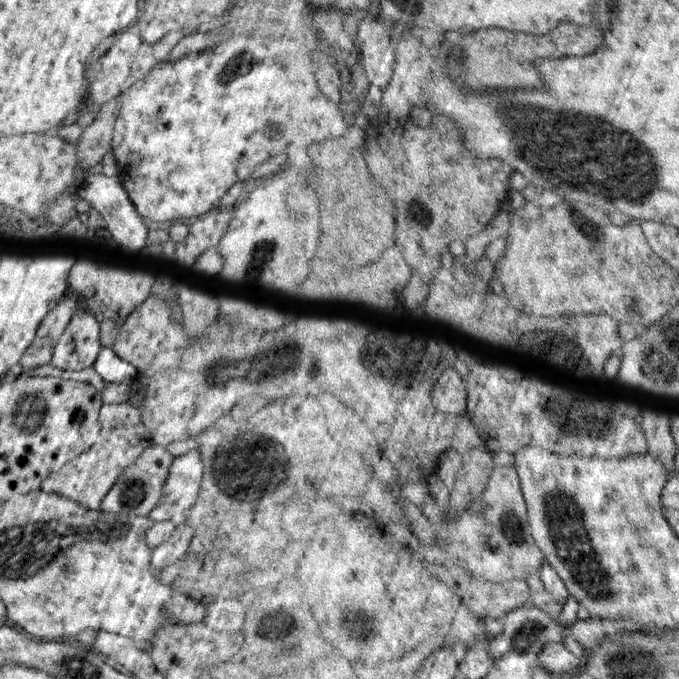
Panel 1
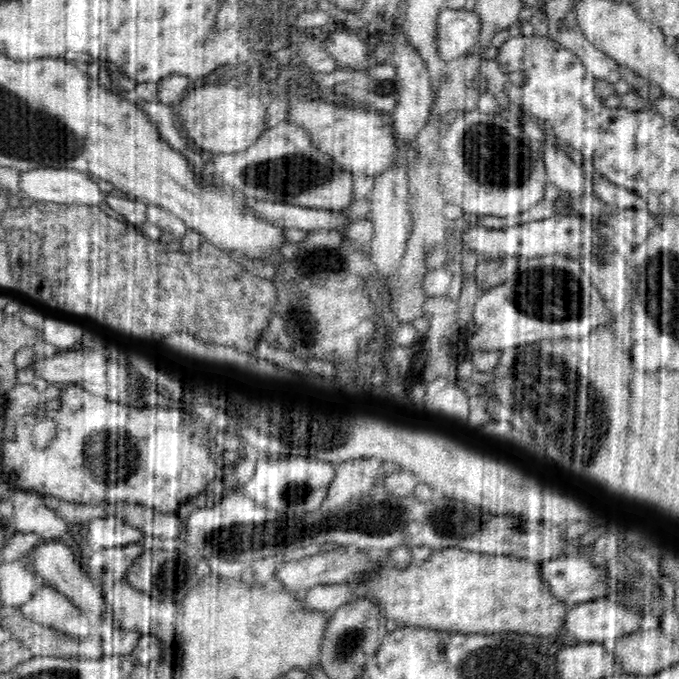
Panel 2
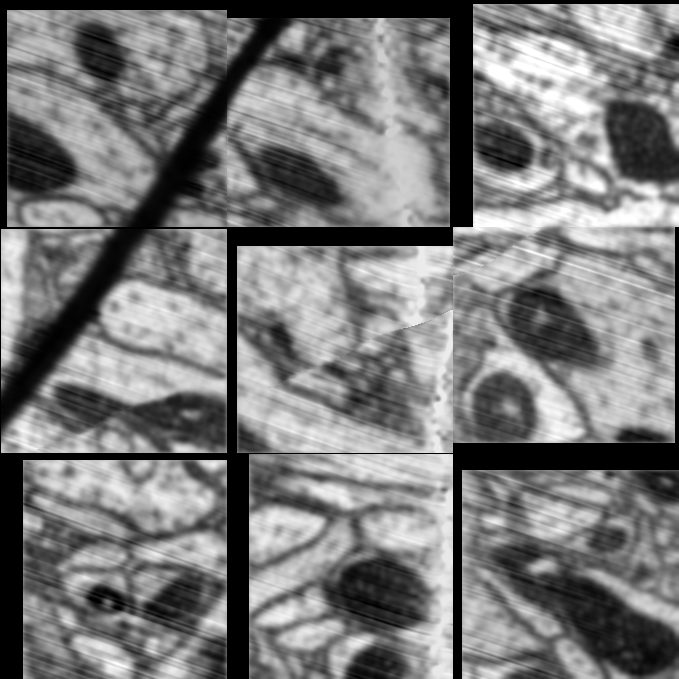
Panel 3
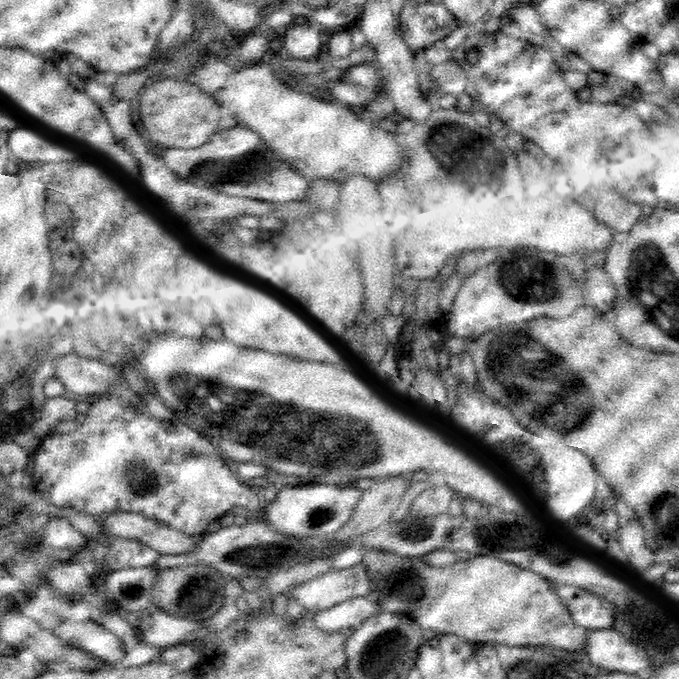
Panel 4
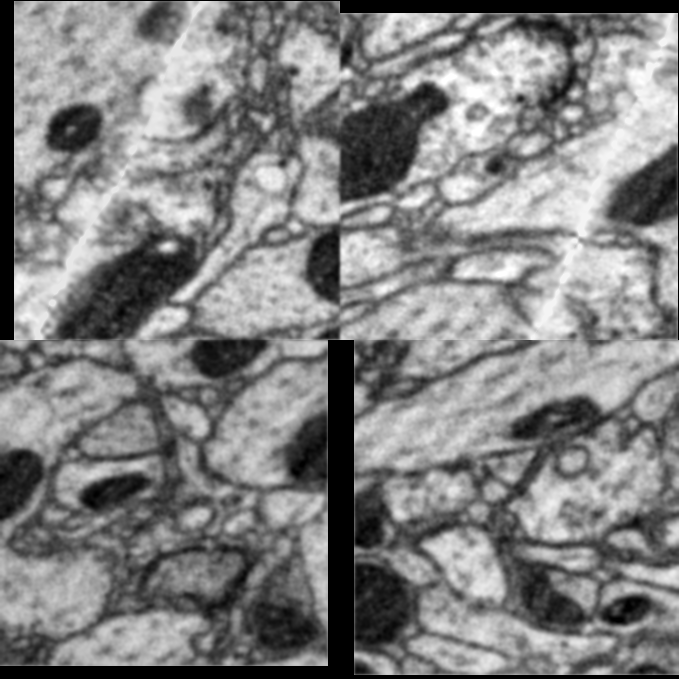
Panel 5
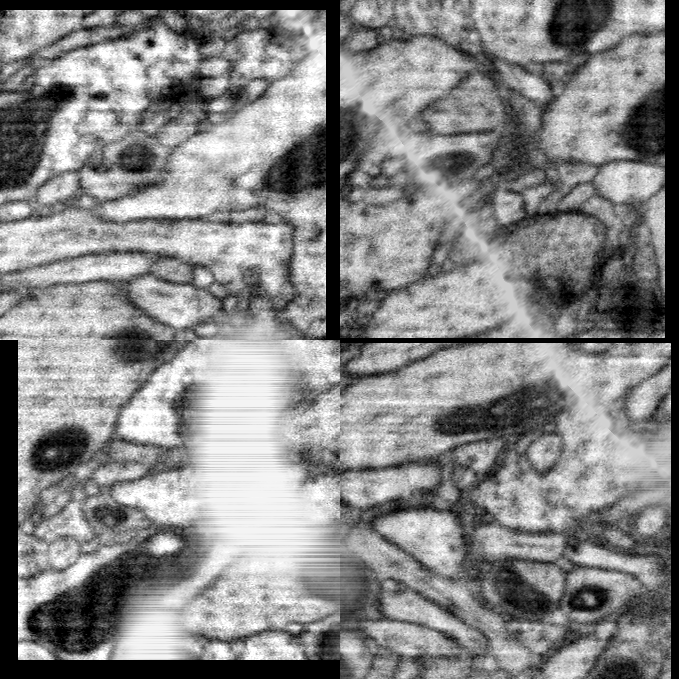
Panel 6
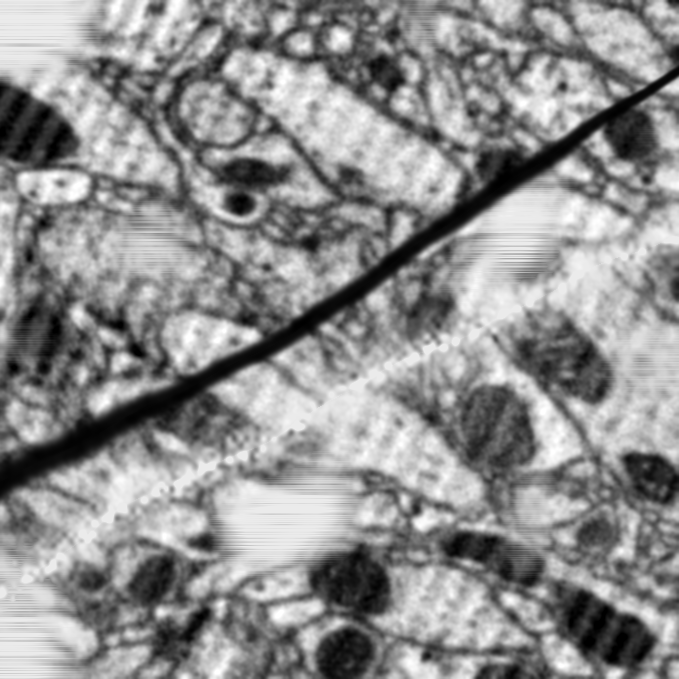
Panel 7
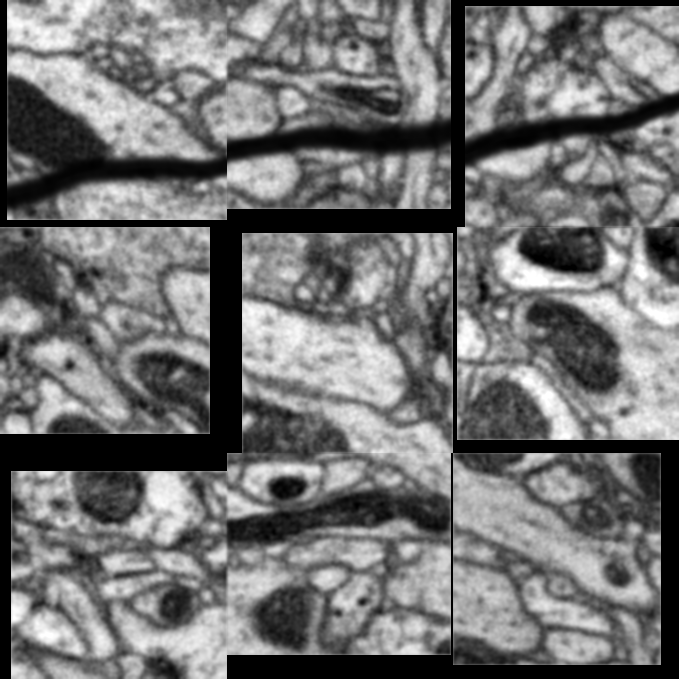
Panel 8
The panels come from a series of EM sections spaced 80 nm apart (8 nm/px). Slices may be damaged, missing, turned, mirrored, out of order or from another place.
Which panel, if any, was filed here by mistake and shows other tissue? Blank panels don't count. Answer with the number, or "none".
1

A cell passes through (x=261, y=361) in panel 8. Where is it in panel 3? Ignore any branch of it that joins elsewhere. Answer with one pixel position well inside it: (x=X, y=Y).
(x=134, y=313)

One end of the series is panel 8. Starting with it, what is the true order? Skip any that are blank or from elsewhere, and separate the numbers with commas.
8, 2, 4, 7, 3, 6, 5

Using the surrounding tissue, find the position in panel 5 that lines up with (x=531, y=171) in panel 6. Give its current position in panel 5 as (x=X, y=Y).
(x=182, y=498)

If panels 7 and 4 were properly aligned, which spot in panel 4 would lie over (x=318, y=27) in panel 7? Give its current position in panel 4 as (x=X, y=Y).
(x=279, y=24)

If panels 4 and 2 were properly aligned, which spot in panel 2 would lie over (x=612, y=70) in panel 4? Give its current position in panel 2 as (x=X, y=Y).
(x=646, y=75)

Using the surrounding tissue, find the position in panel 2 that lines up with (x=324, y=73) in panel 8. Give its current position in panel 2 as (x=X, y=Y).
(x=315, y=71)

